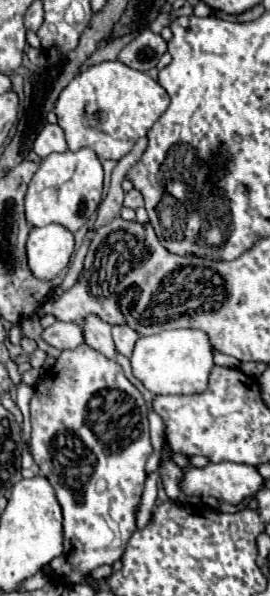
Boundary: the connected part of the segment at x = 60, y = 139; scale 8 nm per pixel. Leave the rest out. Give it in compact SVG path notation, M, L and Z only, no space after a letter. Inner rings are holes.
M47 124L47 126L39 132L39 138L35 140L33 150L35 150L35 154L37 154L41 160L47 158L47 156L53 154L53 152L65 152L65 150L67 150L67 142L65 142L63 130L61 130L57 124Z

